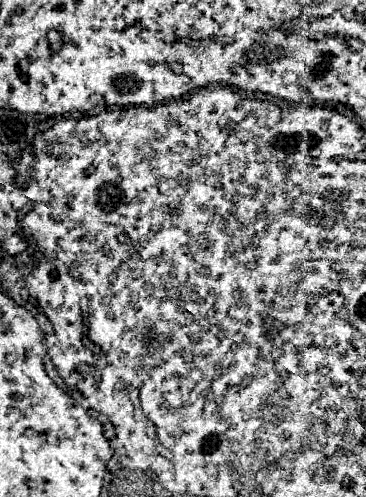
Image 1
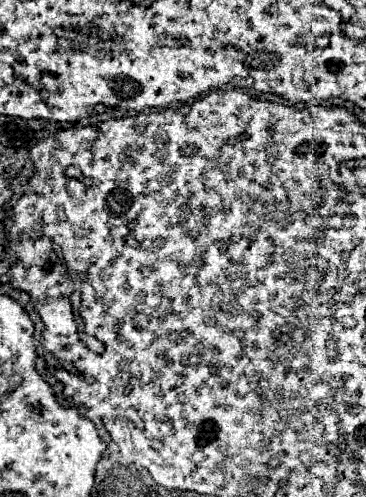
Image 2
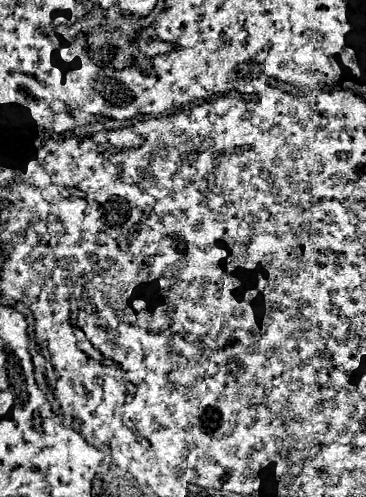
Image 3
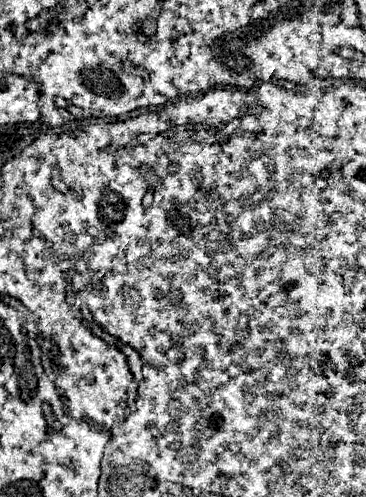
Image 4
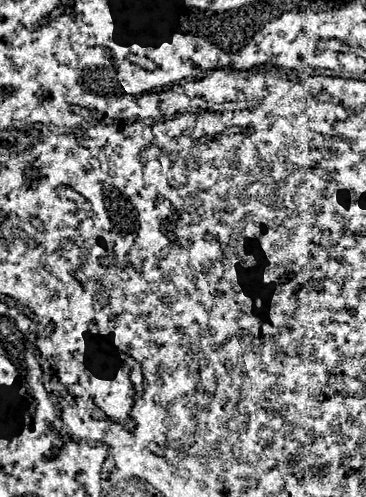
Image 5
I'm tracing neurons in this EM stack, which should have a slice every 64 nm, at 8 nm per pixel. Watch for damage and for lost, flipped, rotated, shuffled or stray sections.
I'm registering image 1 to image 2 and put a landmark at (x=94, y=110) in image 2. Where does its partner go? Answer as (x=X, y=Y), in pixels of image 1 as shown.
(x=86, y=104)

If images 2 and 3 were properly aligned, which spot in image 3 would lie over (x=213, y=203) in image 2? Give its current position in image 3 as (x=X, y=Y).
(x=212, y=213)

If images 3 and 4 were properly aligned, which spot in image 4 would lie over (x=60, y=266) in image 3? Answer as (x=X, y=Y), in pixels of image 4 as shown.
(x=56, y=262)

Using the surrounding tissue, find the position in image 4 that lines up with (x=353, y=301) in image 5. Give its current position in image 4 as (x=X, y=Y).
(x=363, y=305)

